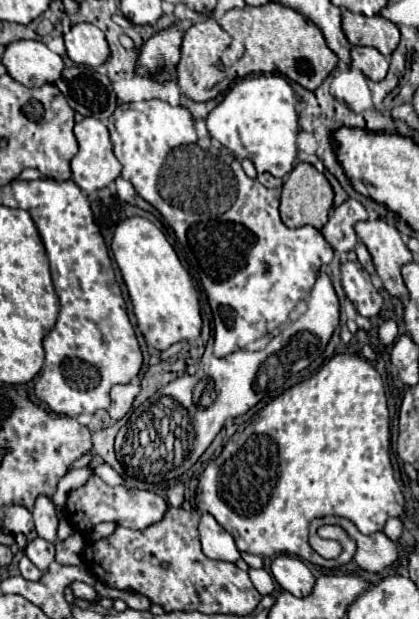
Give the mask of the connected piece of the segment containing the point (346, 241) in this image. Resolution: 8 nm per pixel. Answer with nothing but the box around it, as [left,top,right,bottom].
[321,198,367,252]

